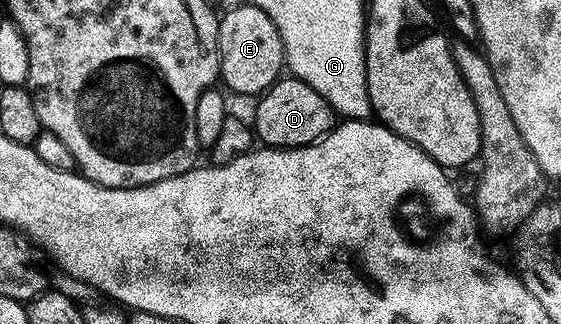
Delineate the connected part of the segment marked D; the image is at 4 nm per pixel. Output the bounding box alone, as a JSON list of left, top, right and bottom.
[252,79,336,149]

